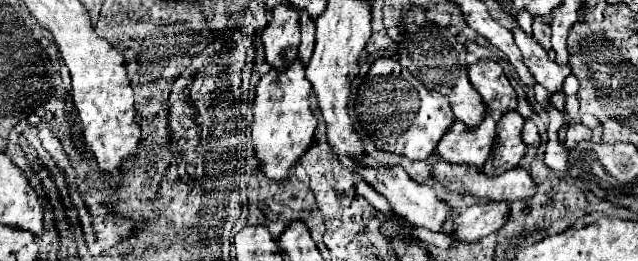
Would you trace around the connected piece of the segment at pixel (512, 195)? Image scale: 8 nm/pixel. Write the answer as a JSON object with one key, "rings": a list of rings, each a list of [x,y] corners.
{"rings":[[[433,153],[429,163],[431,163],[431,179],[435,183],[441,183],[447,191],[453,191],[459,195],[475,195],[475,197],[483,197],[483,199],[491,199],[491,201],[517,201],[517,199],[527,199],[527,197],[535,195],[535,191],[537,191],[531,175],[521,167],[513,167],[511,171],[505,171],[503,175],[489,177],[489,175],[483,175],[477,167],[443,163],[443,159],[439,159],[439,153]]]}

